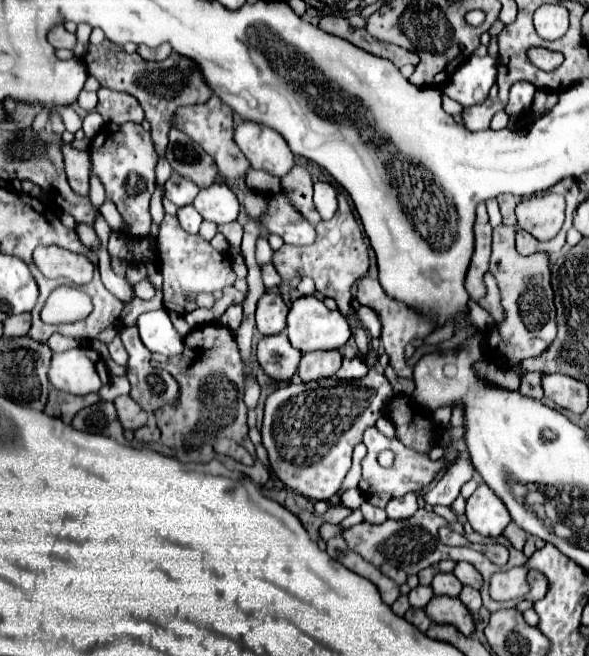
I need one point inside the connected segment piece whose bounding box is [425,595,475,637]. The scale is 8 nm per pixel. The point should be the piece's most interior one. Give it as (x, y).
(442, 609)

